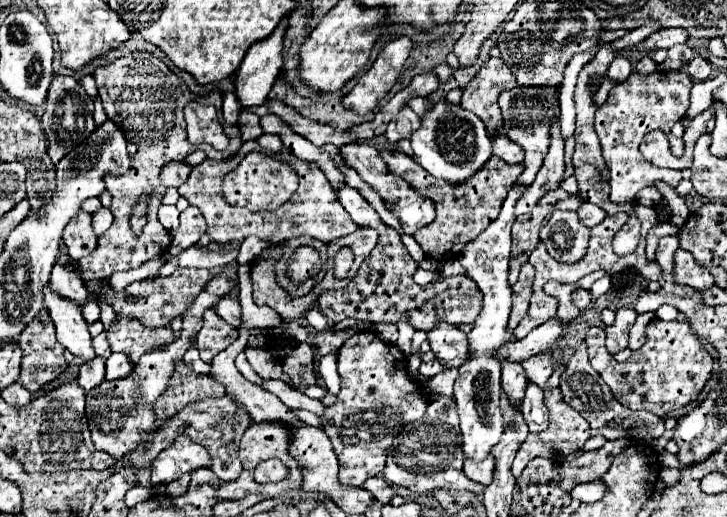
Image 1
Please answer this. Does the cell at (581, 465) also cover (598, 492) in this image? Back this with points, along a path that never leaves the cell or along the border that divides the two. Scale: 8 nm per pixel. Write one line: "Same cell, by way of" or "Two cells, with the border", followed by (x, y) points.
Two cells, with the border (570, 493), (574, 489), (574, 486), (576, 486), (576, 484), (591, 482), (599, 479)

